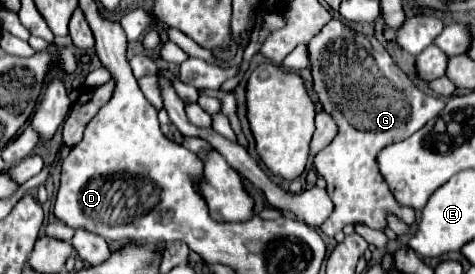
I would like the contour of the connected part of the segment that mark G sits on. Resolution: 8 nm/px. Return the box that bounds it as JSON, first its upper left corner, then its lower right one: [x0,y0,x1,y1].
[307,18,445,238]

